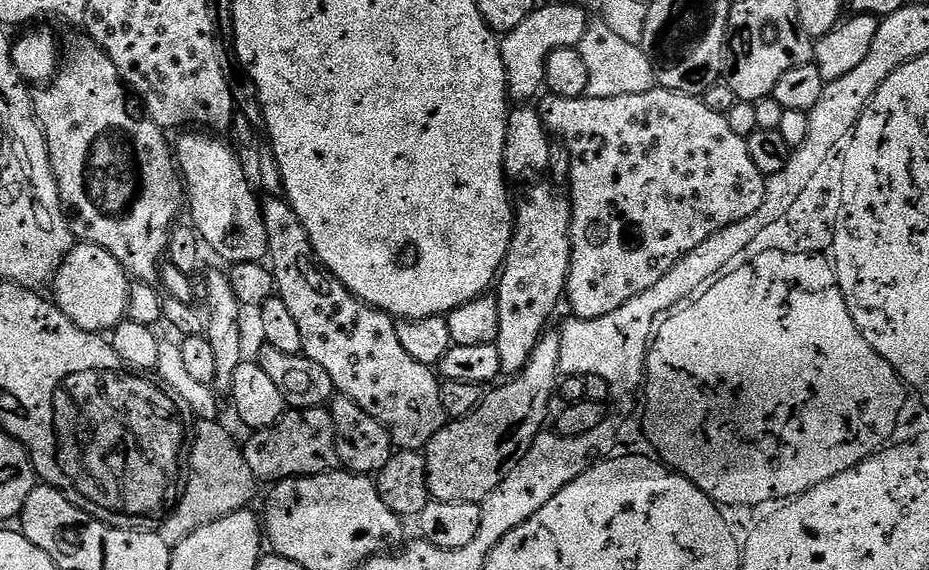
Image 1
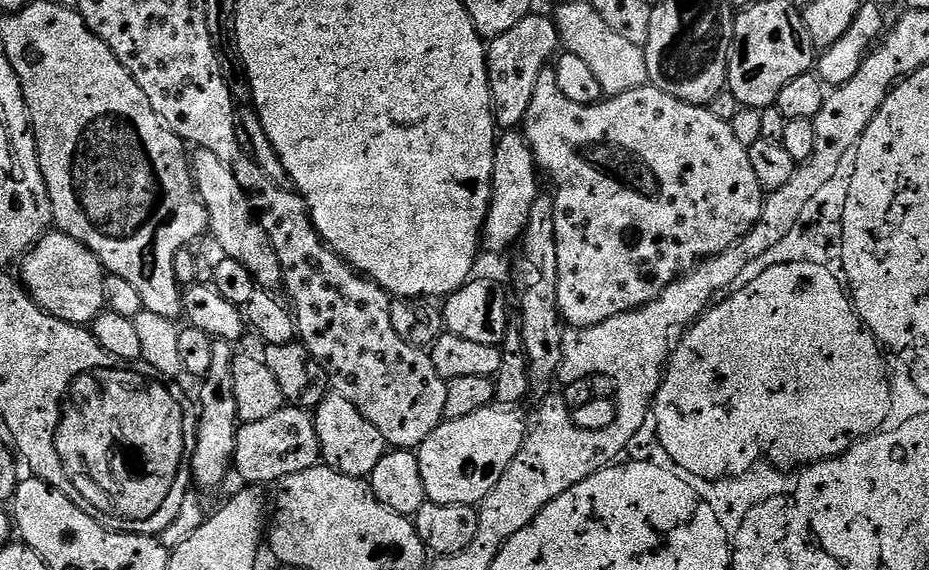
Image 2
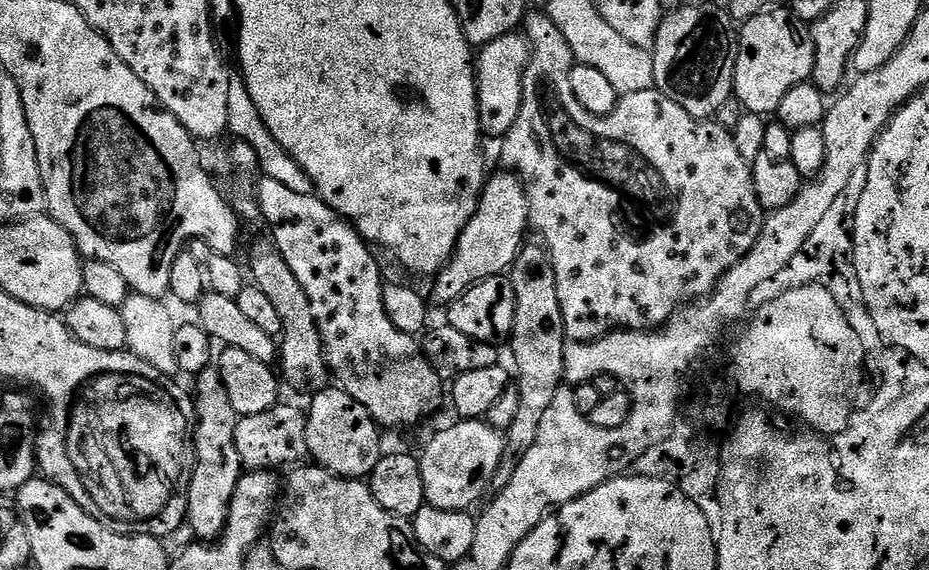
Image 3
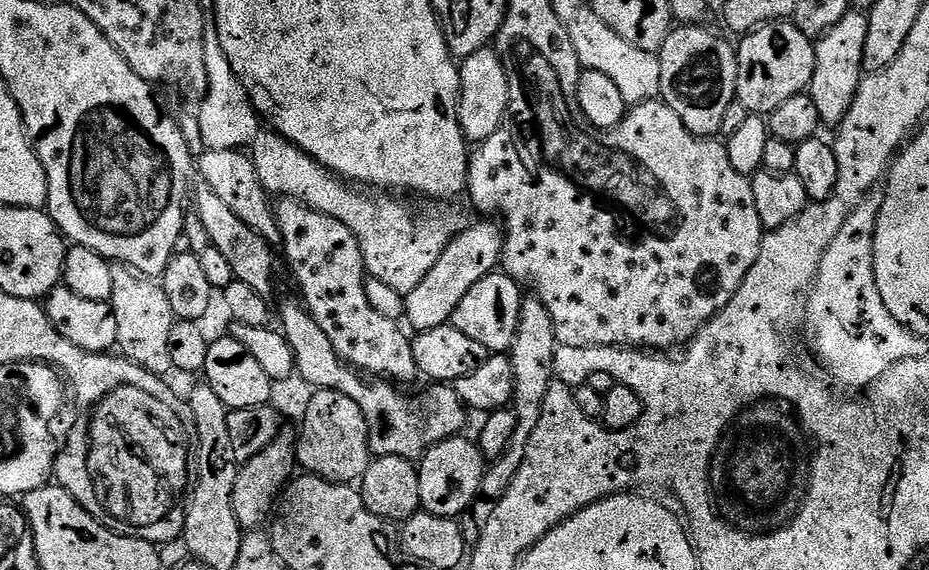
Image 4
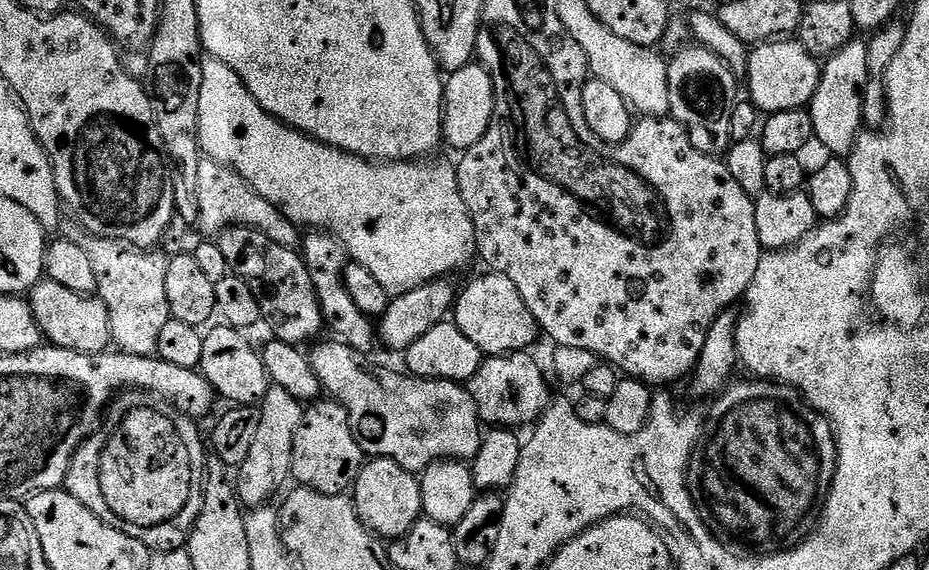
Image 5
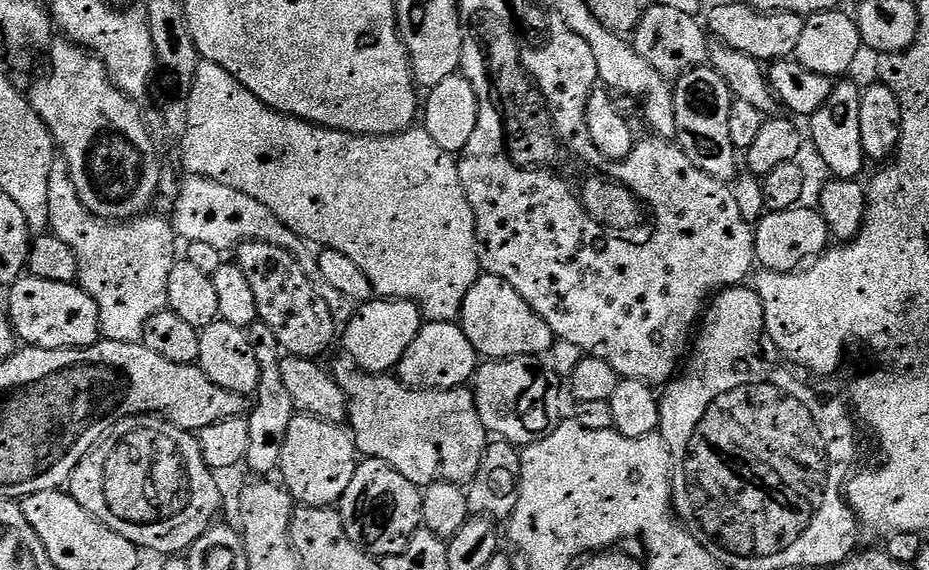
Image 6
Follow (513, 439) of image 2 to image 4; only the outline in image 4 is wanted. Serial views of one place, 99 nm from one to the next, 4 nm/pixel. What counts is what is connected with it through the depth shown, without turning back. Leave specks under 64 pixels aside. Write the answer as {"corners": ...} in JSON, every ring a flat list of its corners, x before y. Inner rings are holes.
{"corners":[[464,434,451,436,435,444,419,461,420,506,423,511,435,516,459,518,476,503,486,469,486,457,479,443,466,437]]}

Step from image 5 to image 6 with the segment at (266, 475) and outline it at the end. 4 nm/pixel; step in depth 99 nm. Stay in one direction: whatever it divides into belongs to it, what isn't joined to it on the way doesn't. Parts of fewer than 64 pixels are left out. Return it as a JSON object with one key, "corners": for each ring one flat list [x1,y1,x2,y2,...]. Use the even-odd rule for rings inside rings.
{"corners":[[257,322,250,325,246,331,250,346,254,350,254,358,258,358,258,370,260,371,258,386,254,393,255,399,260,399,260,405,257,408,255,405,247,417,250,426,250,450,246,464,247,467,252,467,256,474,272,474,280,467,286,432,290,430,290,422,298,413,294,401,282,382,282,370,280,369,282,349,278,338,274,336,274,330,270,330,270,326]]}

